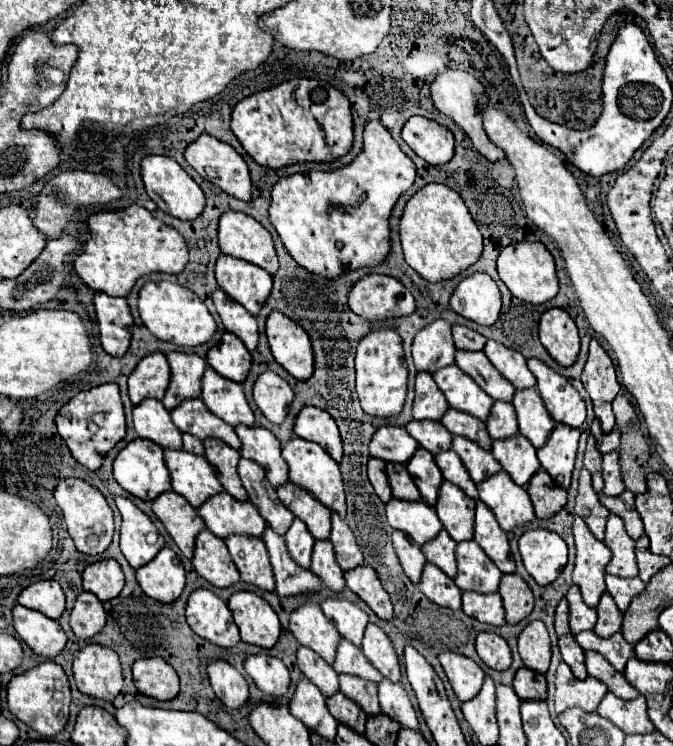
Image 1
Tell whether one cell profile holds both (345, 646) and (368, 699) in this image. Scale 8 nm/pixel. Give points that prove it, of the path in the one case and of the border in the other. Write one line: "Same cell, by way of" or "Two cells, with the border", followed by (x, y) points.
Two cells, with the border (339, 674), (354, 675), (354, 677), (360, 677), (360, 679), (365, 679), (366, 681), (371, 681), (372, 683), (377, 684)

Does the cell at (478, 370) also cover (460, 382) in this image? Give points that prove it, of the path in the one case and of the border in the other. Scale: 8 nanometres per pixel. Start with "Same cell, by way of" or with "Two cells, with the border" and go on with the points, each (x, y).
Two cells, with the border (455, 364), (466, 375), (469, 375), (478, 384), (478, 387), (481, 387), (482, 391), (490, 395), (495, 402)

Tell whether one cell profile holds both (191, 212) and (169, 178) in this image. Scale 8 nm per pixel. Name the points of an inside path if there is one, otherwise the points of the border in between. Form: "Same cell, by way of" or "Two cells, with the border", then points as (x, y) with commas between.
Same cell, by way of (183, 195)

